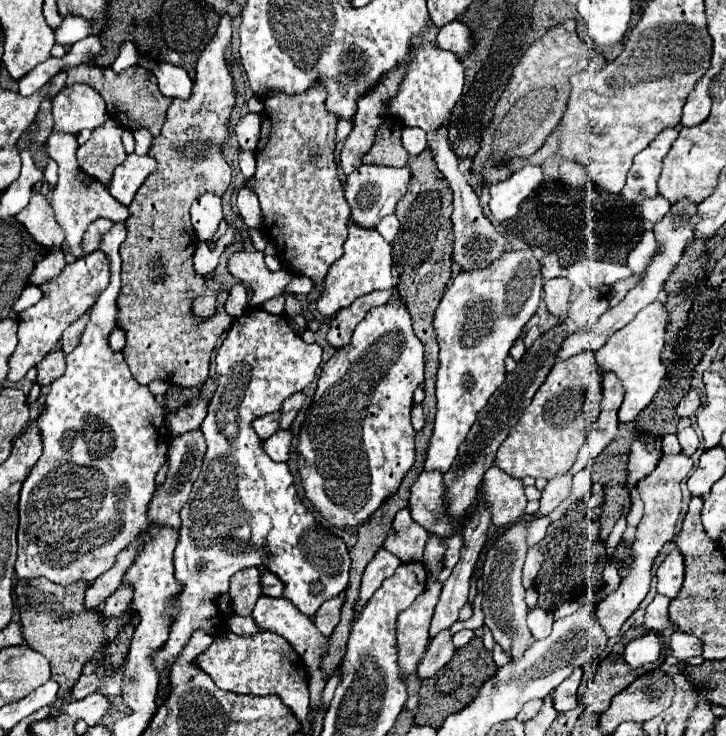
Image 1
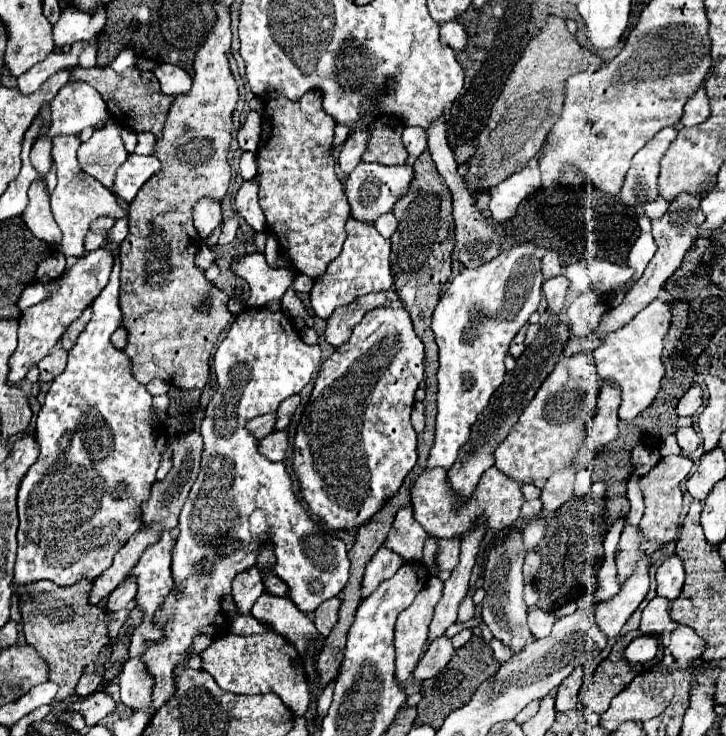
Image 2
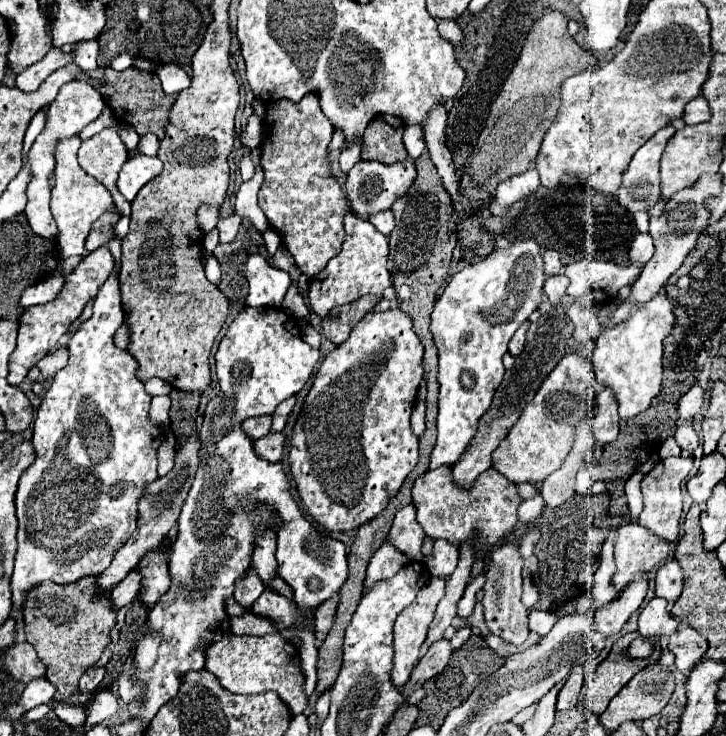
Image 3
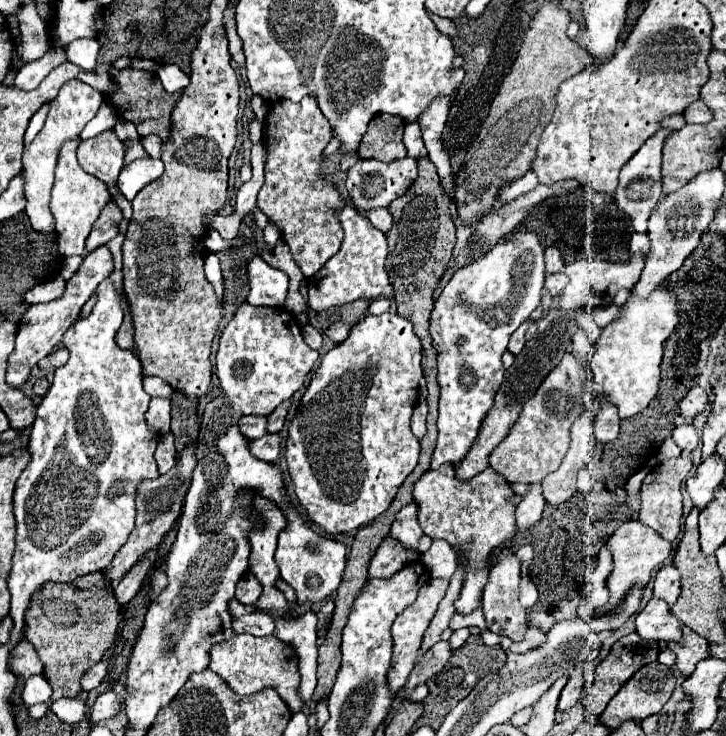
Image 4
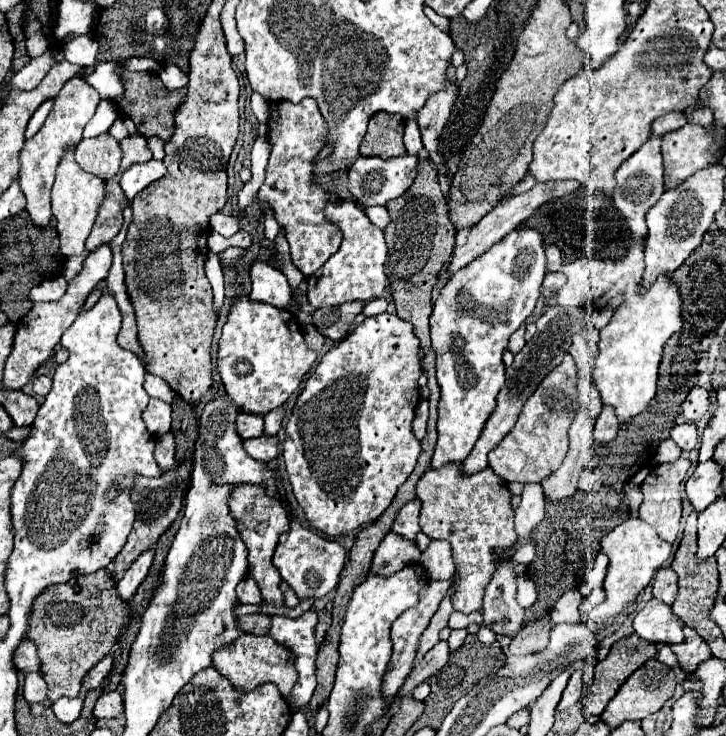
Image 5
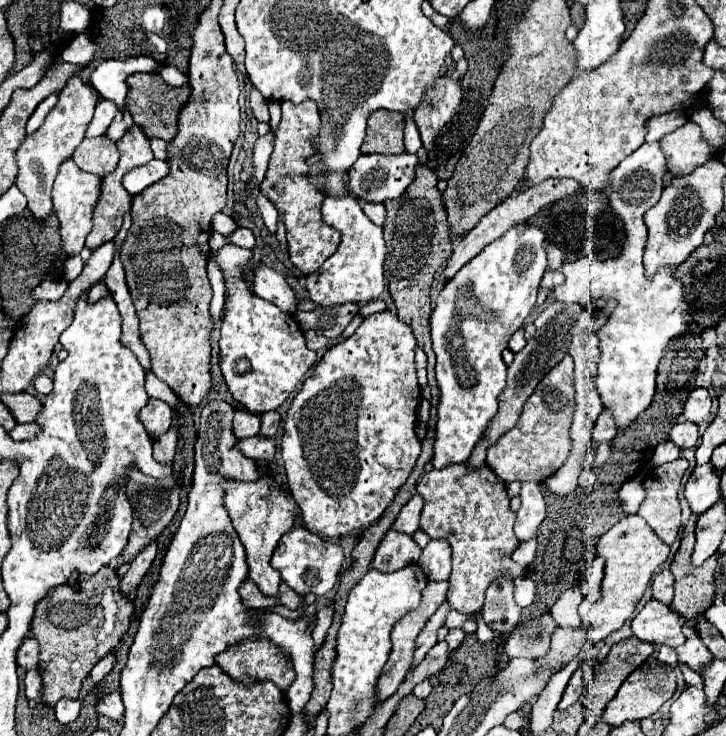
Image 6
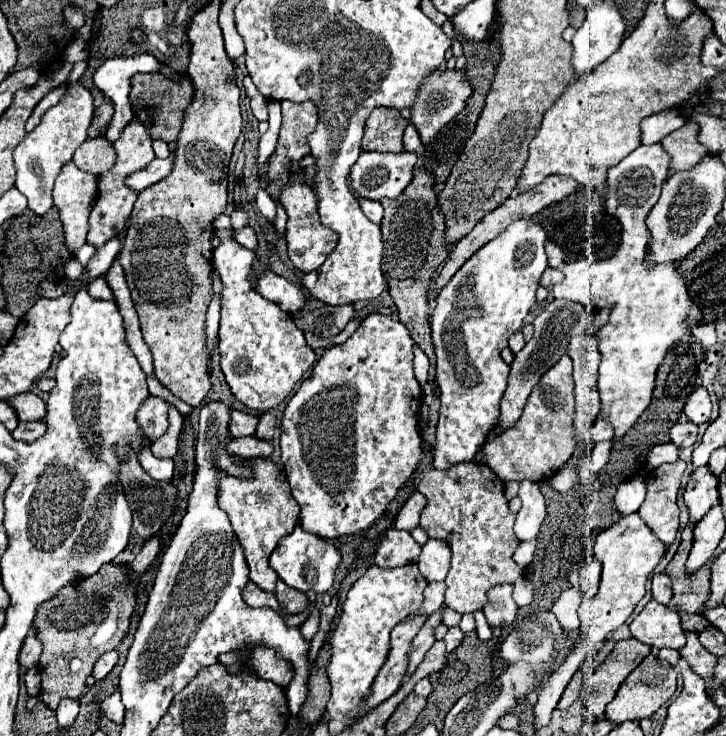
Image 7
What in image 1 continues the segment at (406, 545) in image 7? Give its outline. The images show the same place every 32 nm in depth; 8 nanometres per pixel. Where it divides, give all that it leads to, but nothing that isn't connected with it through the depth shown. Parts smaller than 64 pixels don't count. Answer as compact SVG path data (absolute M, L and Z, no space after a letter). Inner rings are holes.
M380 548L376 552L376 556L372 558L372 562L366 566L366 572L362 576L362 586L360 586L360 594L358 600L354 604L354 620L360 616L362 608L368 604L368 600L372 598L372 594L380 588L382 580L386 580L388 576L394 574L394 570L400 566L400 558L394 558L394 554L386 552L384 548Z

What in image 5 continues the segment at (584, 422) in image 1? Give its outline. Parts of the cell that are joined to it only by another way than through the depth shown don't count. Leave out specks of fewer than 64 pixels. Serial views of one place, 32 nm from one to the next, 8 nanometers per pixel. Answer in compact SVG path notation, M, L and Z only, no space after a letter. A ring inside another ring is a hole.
M566 354L564 360L540 382L540 386L536 388L532 398L526 400L516 426L488 454L490 468L498 476L502 476L506 482L522 482L522 484L542 482L546 476L550 476L554 470L558 470L558 466L562 464L562 460L564 460L564 456L568 452L568 428L570 428L572 420L576 418L578 410L580 410L580 404L578 404L578 366L576 366L574 358L570 354Z

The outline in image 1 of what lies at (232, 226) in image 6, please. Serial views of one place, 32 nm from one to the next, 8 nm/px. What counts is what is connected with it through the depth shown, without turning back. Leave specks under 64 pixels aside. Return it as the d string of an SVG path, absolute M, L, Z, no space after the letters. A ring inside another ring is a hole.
M230 224L230 226L228 226L228 232L226 232L224 236L220 236L212 248L205 242L199 241L196 244L193 264L194 272L196 272L198 276L206 276L206 274L210 274L210 272L216 270L218 260L220 260L224 248L232 242L232 234L234 234L234 226Z

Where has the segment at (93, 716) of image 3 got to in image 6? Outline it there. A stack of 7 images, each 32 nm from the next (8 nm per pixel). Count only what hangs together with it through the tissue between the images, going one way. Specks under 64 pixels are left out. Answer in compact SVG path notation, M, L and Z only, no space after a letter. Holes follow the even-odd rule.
M110 692L98 700L98 716L108 716L112 720L118 720L124 716L124 704L118 692Z

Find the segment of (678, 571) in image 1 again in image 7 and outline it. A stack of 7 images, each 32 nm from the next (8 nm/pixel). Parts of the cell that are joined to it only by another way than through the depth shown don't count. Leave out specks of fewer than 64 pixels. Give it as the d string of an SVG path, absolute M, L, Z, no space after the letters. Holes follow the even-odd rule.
M666 572L654 574L654 578L652 578L652 596L660 604L670 604L670 600L672 600L672 580Z

